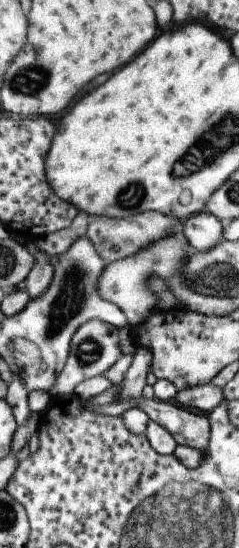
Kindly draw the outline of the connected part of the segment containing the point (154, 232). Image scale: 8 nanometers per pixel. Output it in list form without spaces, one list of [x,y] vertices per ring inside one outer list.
[[[145,211],[141,215],[133,215],[127,219],[103,219],[103,217],[93,219],[91,217],[91,225],[87,227],[85,237],[93,243],[93,247],[97,249],[97,253],[101,255],[101,259],[105,263],[115,263],[115,261],[133,257],[139,251],[153,247],[155,243],[163,241],[165,237],[171,237],[177,231],[177,227],[181,229],[181,225],[183,225],[183,221],[179,221],[177,217],[163,215],[159,211]]]

